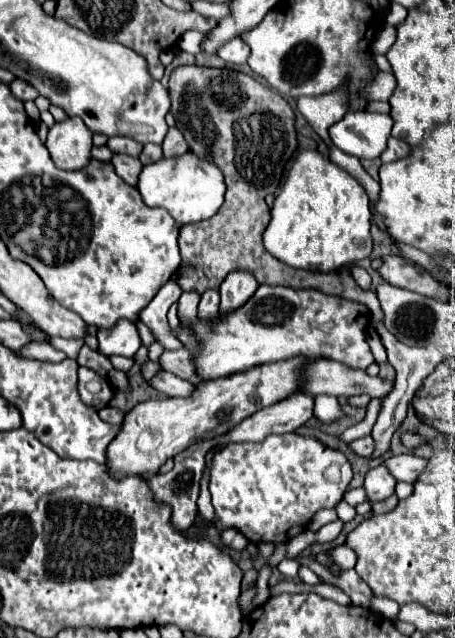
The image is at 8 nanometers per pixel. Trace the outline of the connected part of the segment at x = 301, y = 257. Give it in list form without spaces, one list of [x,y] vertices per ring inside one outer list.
[[[305,148],[291,162],[289,176],[275,198],[263,242],[277,260],[293,268],[331,272],[371,254],[373,242],[369,228],[371,210],[365,188],[319,150]]]

